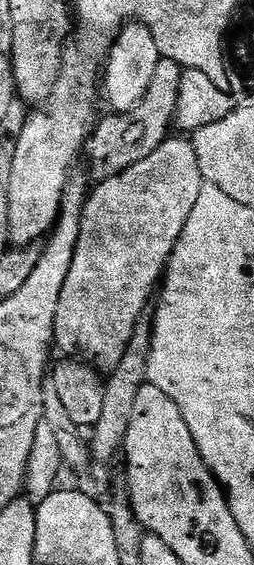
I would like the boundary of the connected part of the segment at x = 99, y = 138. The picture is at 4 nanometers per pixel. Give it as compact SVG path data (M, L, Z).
M162 57L160 63L155 66L155 76L147 87L147 95L135 103L135 107L126 113L110 112L96 122L90 134L87 145L87 157L89 153L89 175L94 184L101 184L107 179L118 177L127 168L139 163L151 155L152 151L168 140L171 127L174 128L179 103L179 83L183 70L175 59Z

